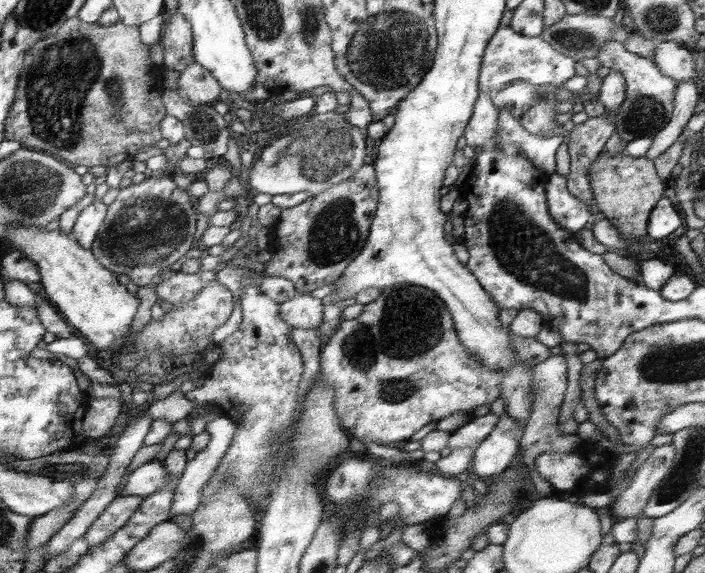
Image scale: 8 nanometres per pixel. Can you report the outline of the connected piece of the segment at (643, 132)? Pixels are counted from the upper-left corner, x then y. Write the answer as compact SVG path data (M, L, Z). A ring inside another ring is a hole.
M614 39L603 42L595 58L601 67L610 68L612 73L619 73L625 83L624 101L617 109L617 114L613 114L615 133L626 142L646 136L654 138L666 126L673 114L673 99L678 82L660 72L652 59L633 54L621 42Z

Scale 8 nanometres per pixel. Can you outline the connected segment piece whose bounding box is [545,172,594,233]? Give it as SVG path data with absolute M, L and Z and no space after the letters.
M556 172L549 175L545 190L548 211L560 227L578 233L594 219L590 205L572 199L565 176Z

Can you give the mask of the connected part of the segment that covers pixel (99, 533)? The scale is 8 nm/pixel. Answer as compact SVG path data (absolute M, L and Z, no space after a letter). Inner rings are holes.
M119 494L108 508L104 509L85 533L89 546L100 545L116 530L126 526L128 519L142 504L142 496Z

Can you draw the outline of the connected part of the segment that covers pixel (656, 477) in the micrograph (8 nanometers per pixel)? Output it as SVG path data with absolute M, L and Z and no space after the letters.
M674 444L656 447L646 461L636 470L630 486L611 503L615 522L624 518L643 518L642 508L674 466Z

